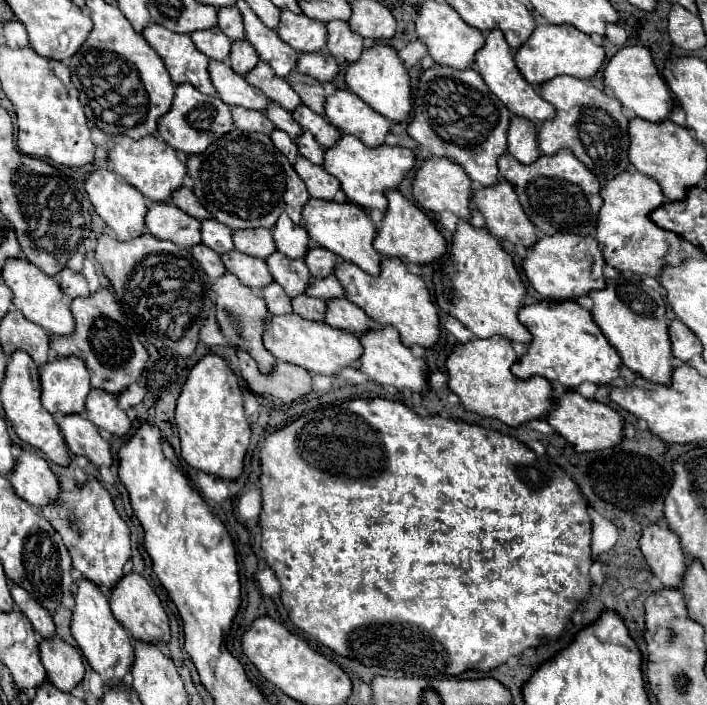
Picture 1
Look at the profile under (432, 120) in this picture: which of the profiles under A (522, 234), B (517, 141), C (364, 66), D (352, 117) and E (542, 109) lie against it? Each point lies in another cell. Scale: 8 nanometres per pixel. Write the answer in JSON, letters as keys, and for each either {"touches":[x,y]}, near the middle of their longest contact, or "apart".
{"A":{"touches":[487,186]},"B":{"touches":[506,134]},"C":{"touches":[411,105]},"D":"apart","E":{"touches":[492,92]}}

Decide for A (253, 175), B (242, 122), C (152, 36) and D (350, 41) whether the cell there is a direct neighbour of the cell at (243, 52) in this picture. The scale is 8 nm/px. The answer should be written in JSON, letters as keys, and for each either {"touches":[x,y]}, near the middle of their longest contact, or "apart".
{"A":"apart","B":"apart","C":"apart","D":"apart"}

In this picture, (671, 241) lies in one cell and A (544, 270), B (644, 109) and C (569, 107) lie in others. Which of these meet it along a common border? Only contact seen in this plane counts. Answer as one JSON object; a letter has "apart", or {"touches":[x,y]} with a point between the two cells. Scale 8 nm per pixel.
{"A":{"touches":[600,249]},"B":"apart","C":{"touches":[616,175]}}

